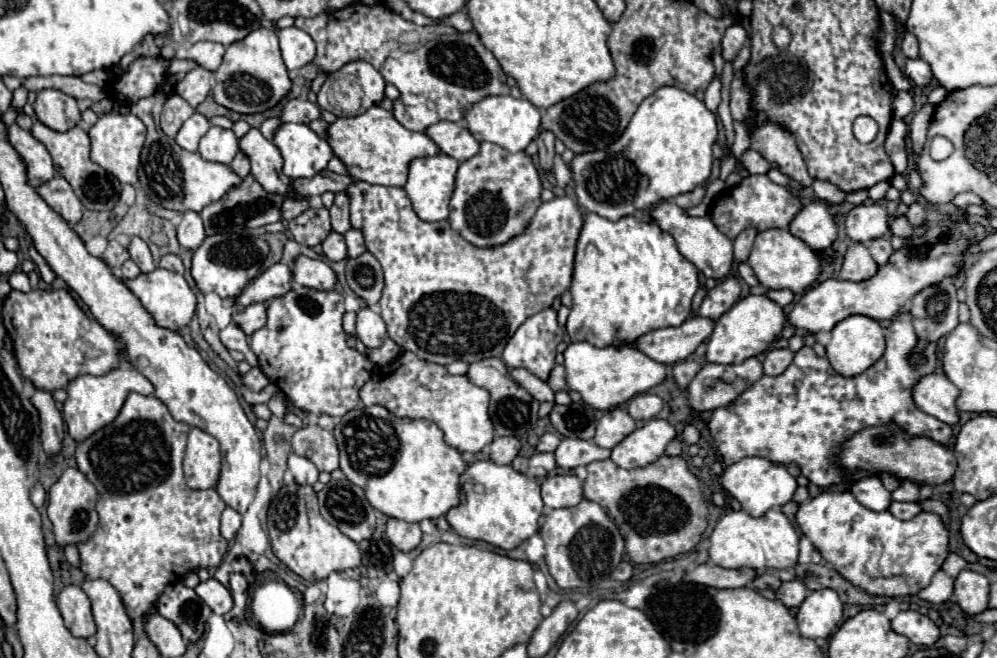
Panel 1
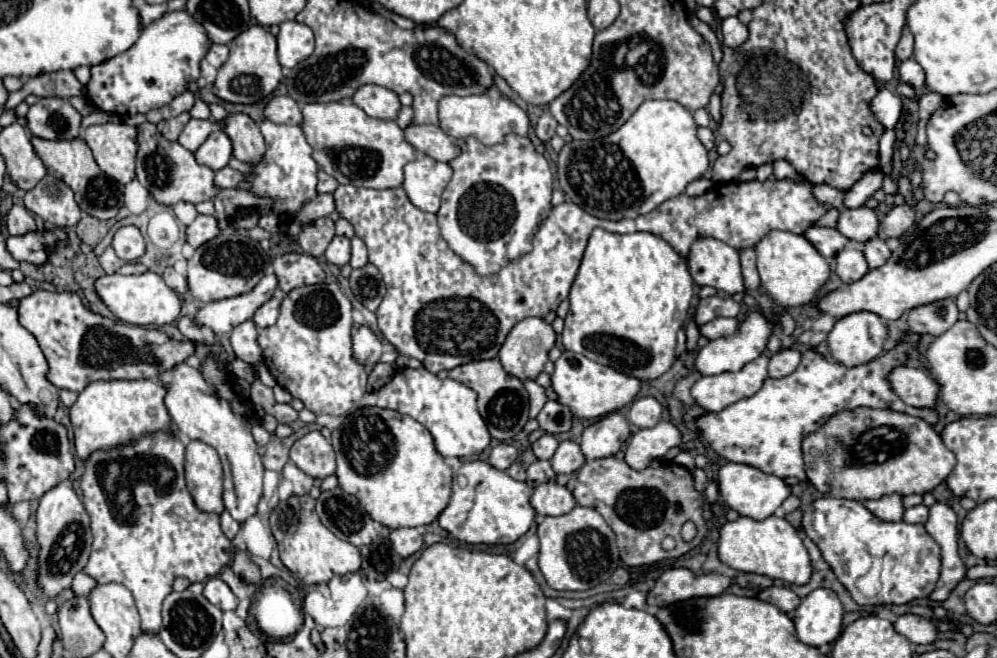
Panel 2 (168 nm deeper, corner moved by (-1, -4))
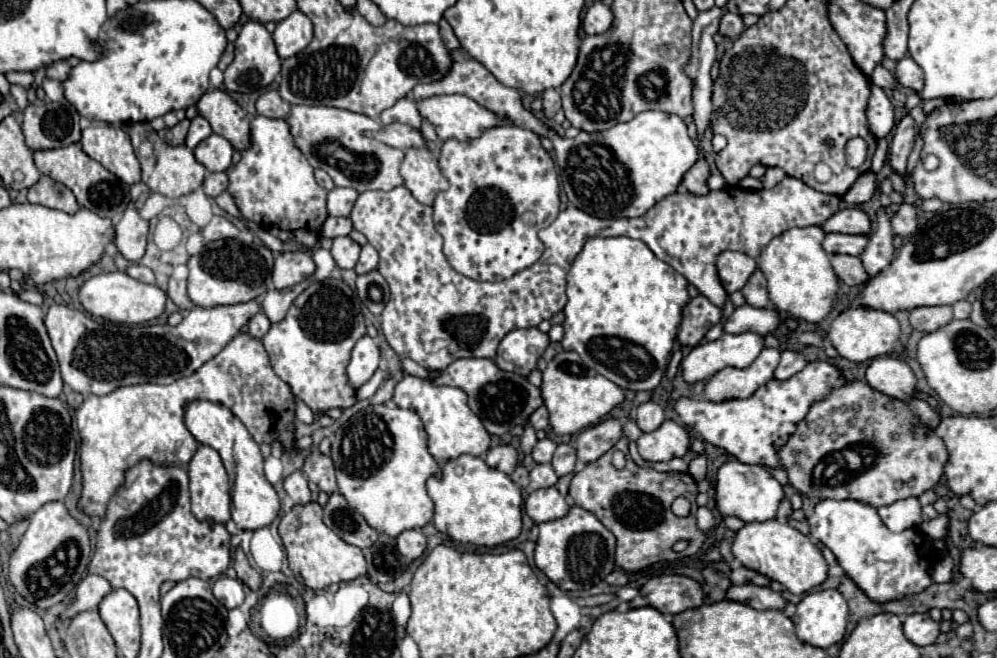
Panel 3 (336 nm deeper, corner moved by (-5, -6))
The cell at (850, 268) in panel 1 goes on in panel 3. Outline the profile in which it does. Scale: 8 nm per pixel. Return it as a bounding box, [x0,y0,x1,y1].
[832,254,870,286]

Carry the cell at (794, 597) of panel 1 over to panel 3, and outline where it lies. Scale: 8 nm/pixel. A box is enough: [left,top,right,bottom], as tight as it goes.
[726,584,788,610]

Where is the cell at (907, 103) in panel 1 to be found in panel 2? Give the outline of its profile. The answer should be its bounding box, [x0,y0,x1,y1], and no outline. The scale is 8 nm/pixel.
[870,88,902,128]

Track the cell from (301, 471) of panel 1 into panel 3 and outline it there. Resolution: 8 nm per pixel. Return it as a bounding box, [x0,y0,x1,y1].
[284,470,310,504]

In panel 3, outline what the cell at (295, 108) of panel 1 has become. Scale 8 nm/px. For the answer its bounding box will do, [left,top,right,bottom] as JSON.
[256,90,290,120]

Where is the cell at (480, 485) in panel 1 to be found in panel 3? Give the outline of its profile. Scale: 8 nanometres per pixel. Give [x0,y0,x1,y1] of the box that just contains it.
[428,456,522,546]

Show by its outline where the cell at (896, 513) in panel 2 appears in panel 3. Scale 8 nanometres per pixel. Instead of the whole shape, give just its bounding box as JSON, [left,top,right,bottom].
[878,498,922,532]

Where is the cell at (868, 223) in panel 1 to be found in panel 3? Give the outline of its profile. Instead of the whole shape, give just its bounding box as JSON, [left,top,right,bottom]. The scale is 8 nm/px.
[822,208,870,234]

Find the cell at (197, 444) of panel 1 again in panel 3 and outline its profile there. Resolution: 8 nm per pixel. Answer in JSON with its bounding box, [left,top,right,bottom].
[188,444,230,522]

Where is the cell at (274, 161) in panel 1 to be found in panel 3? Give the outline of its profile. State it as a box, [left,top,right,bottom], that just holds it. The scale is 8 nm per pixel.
[200,90,250,150]

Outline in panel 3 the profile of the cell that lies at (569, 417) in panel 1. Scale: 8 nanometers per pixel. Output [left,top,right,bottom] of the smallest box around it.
[528,406,550,430]

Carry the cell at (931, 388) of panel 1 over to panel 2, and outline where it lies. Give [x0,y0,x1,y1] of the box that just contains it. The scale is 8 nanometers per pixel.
[888,366,938,408]

